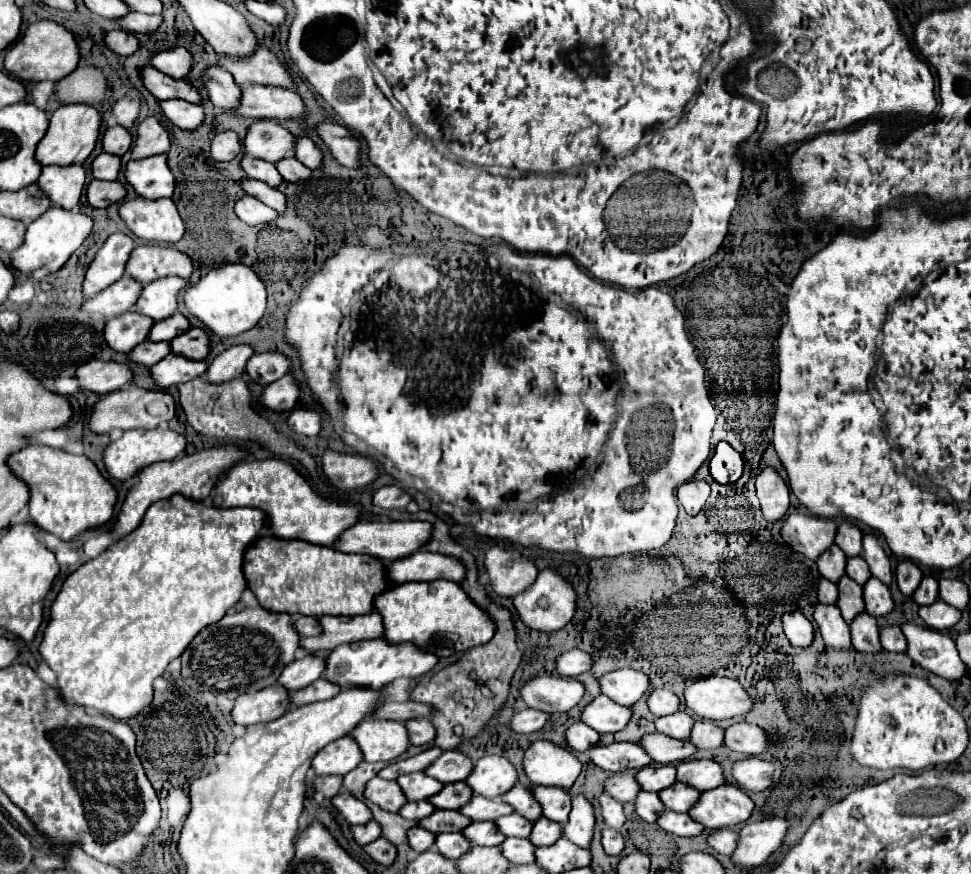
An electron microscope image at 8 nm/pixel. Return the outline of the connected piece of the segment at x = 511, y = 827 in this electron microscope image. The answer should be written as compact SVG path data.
M509 814L509 816L497 818L497 820L495 820L495 826L497 826L497 830L503 832L505 836L527 838L527 836L529 836L529 828L533 826L533 822L521 820L521 816L517 816L517 814Z

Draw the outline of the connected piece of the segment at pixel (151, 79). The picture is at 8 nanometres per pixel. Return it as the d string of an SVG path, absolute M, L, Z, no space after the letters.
M151 66L141 68L139 74L141 74L141 80L143 80L143 86L159 100L181 98L181 100L189 100L189 102L195 102L195 104L201 102L199 92L191 84L187 84L185 80L173 80L171 76L165 76Z

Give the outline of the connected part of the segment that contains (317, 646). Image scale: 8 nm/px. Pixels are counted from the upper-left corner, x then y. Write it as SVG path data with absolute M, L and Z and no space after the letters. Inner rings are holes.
M369 612L363 616L321 616L321 634L313 638L301 638L301 648L311 654L325 654L341 644L357 640L381 638L381 616Z

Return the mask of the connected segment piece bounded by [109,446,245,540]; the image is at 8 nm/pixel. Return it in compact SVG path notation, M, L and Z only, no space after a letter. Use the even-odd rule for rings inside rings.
M221 446L221 448L209 448L209 450L201 450L195 454L183 454L181 458L173 460L173 462L157 462L157 464L149 464L145 468L141 468L135 474L135 484L131 484L123 506L115 518L115 522L111 524L109 532L115 534L115 540L121 540L123 536L131 534L143 520L143 514L147 512L147 508L157 502L157 500L165 500L171 498L173 494L181 494L189 500L197 500L203 502L211 496L217 476L223 474L229 466L233 466L241 456L245 456L243 450L235 448L235 446Z

